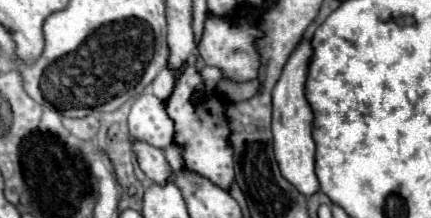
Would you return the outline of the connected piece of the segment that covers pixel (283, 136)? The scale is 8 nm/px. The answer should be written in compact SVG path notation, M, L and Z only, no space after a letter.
M302 39L298 47L292 51L288 63L284 65L282 77L272 91L274 115L272 115L272 133L274 133L274 153L280 165L282 175L304 195L316 193L318 179L314 173L314 141L312 141L312 123L314 113L306 101L306 79L308 79L308 65L312 59L312 43L310 39Z

